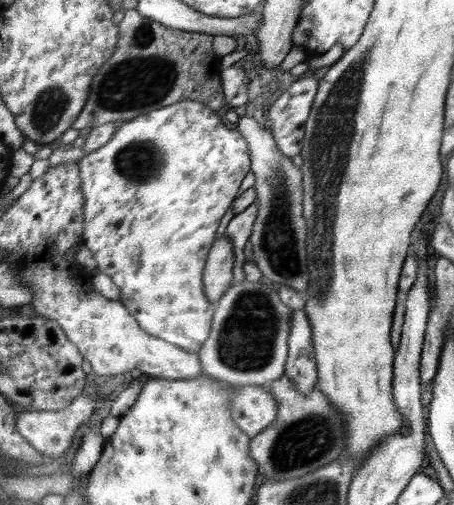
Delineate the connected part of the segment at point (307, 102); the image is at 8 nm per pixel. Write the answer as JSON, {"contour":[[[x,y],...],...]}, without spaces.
{"contour":[[[313,76],[301,77],[295,81],[289,91],[280,92],[268,109],[268,121],[271,123],[269,131],[279,151],[287,157],[295,157],[301,152],[306,122],[311,114],[311,107],[314,105],[313,101],[317,90],[318,78],[313,78]]]}

